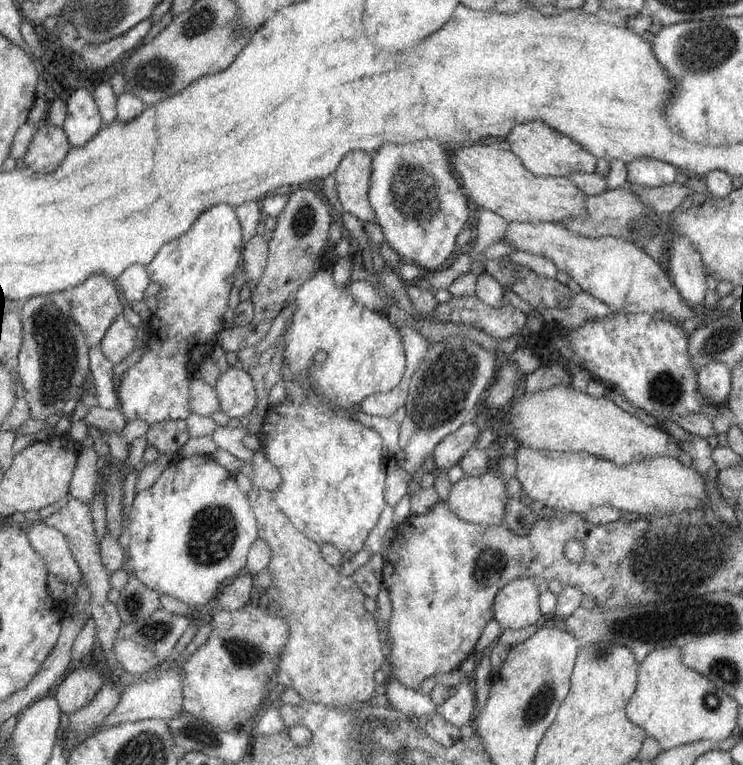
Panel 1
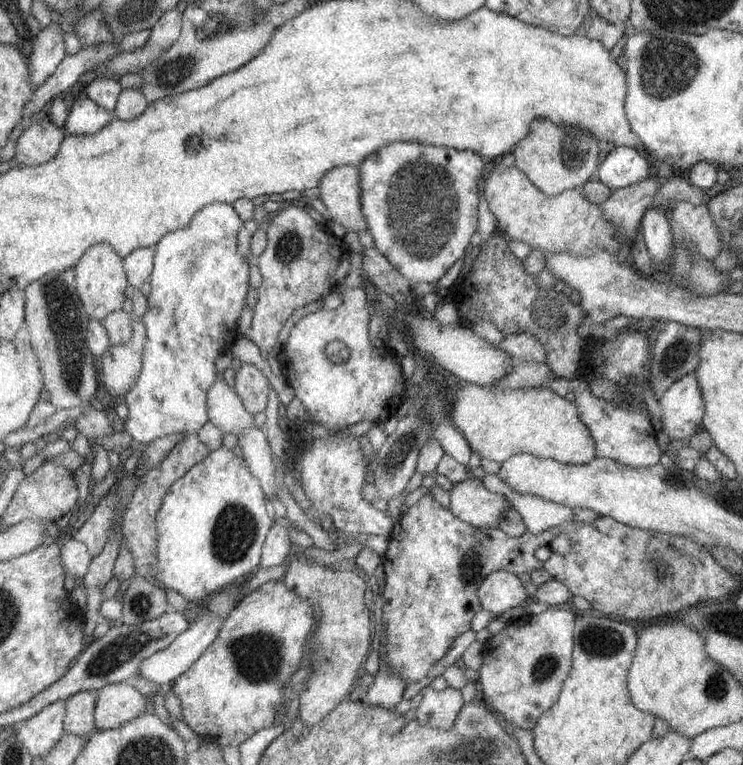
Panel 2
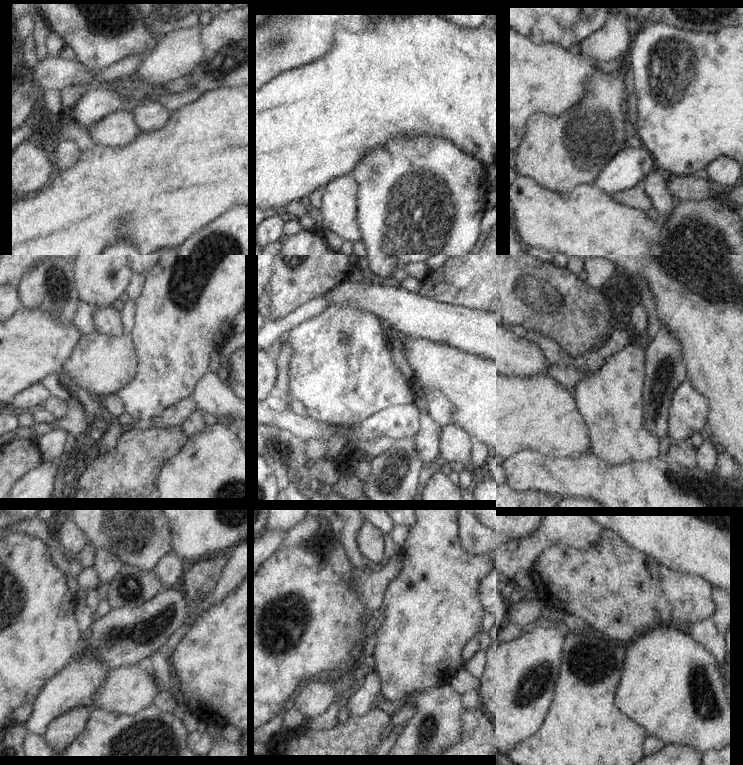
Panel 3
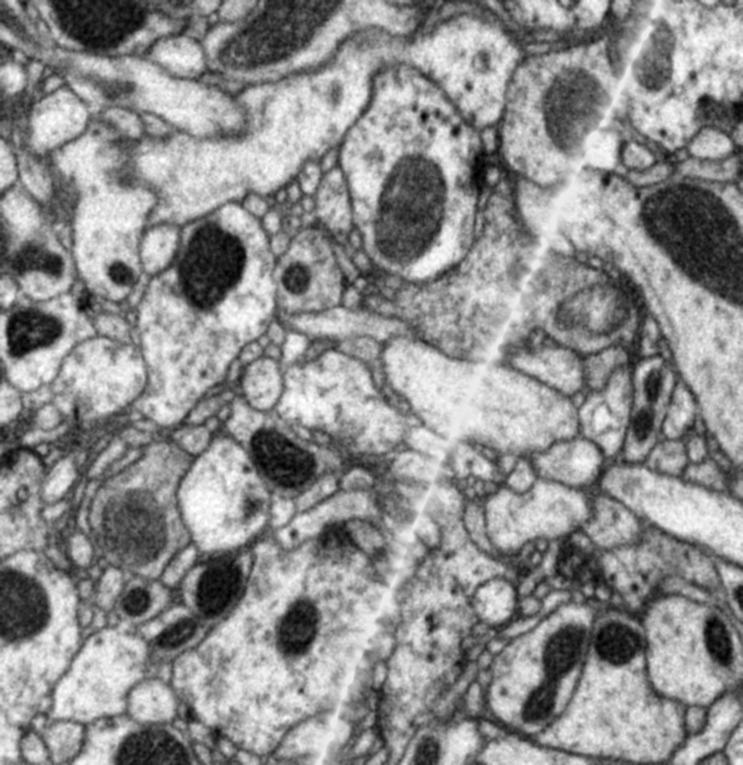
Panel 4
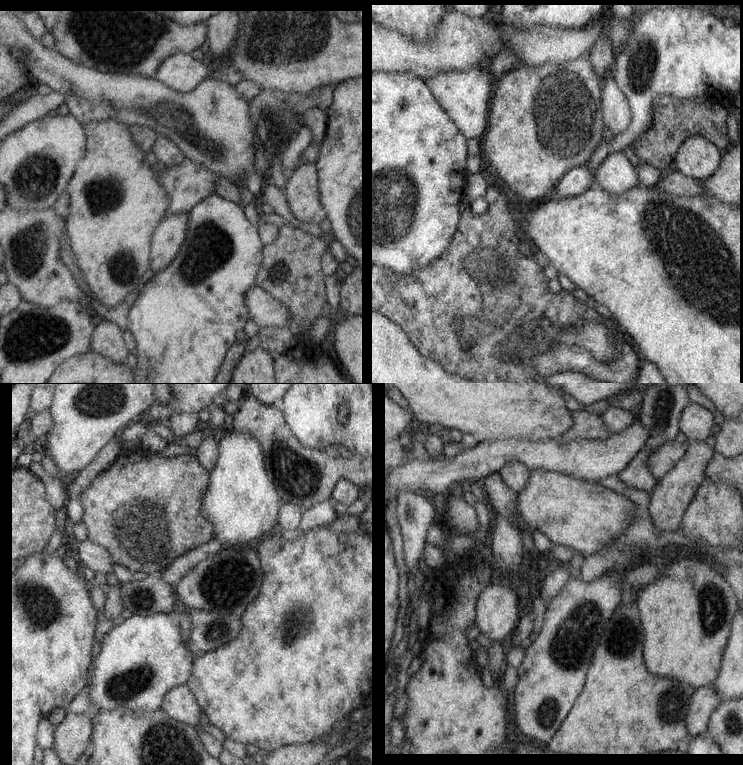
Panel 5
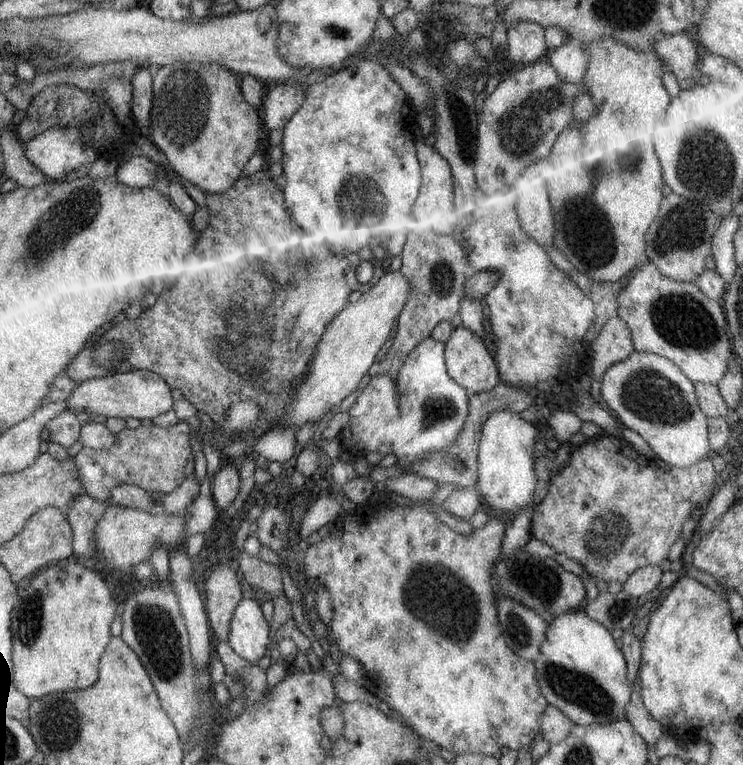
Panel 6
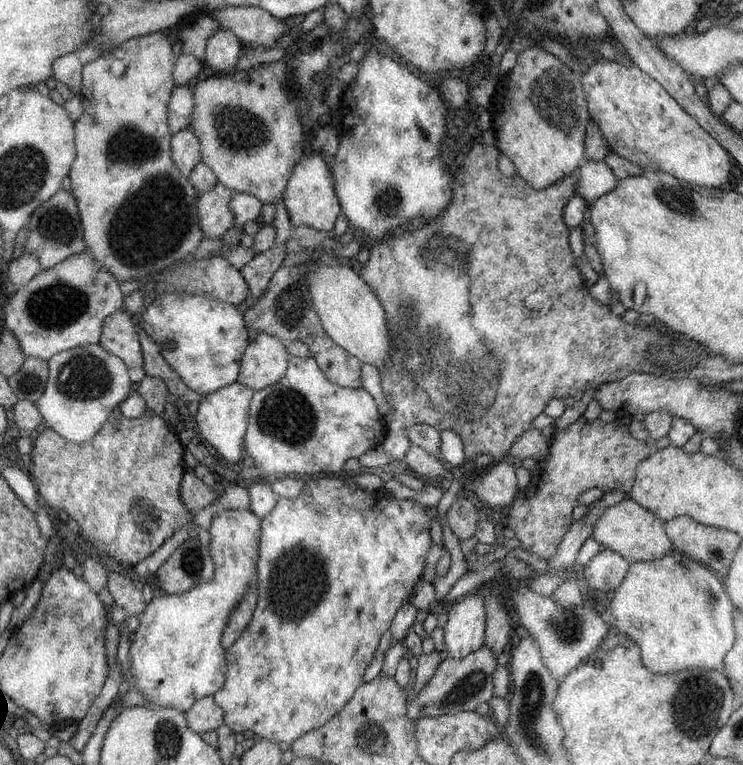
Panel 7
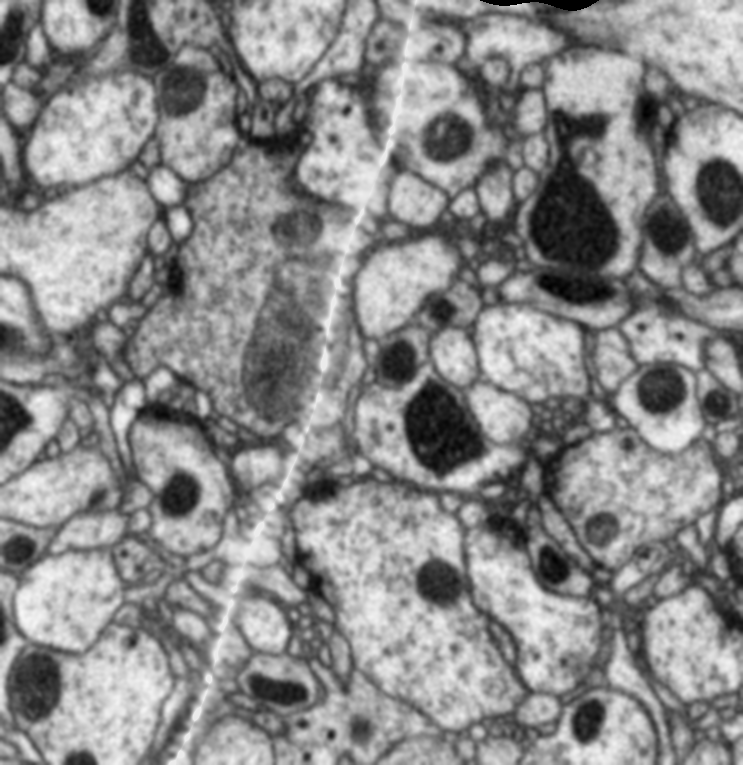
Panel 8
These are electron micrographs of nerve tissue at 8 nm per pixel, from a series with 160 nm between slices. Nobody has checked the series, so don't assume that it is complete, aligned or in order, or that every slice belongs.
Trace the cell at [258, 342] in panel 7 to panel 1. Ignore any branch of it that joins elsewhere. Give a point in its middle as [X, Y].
[236, 395]

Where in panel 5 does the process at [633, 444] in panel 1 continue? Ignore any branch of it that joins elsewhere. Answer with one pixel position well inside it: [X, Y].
[440, 386]

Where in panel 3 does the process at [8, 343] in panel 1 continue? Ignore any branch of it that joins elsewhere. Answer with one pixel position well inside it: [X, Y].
[6, 301]

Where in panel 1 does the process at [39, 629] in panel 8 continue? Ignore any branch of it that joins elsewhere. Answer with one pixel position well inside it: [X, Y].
[675, 705]

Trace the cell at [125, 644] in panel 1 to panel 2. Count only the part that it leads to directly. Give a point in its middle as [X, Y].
[164, 667]

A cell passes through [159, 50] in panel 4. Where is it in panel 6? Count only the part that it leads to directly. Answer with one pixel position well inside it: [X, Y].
[571, 60]

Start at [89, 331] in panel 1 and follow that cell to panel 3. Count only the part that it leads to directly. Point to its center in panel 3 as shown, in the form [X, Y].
[102, 274]

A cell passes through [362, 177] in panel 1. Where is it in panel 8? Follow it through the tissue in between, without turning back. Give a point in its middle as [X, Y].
[417, 204]

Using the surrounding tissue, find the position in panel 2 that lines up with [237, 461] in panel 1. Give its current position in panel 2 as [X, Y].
[250, 467]

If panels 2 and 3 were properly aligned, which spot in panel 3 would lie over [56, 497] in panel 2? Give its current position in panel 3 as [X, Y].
[40, 470]

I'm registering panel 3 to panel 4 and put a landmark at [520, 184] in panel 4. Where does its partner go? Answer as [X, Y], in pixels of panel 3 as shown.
[532, 193]

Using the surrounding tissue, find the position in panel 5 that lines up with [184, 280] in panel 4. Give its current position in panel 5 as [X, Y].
[174, 281]

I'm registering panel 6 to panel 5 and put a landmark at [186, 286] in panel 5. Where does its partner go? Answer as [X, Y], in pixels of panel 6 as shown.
[538, 275]

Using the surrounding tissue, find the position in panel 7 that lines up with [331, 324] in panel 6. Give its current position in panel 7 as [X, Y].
[408, 332]

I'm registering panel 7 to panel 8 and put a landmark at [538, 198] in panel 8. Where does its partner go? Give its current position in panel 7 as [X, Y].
[189, 192]

